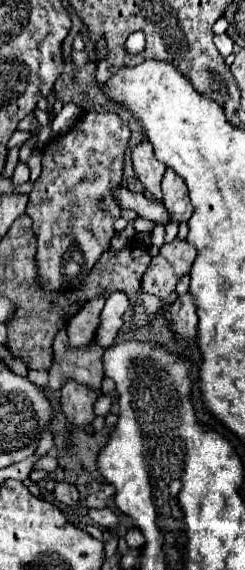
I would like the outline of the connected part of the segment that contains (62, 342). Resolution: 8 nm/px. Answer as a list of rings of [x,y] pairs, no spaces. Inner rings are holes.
[[[62,328],[54,340],[54,364],[48,371],[47,388],[54,392],[61,389],[61,384],[67,379],[88,384],[100,390],[104,372],[102,372],[102,350],[95,342],[72,348]]]

